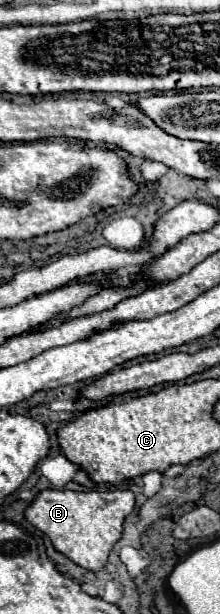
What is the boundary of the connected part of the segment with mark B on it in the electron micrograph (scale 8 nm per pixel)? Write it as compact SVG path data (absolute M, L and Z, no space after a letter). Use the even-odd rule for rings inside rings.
M59 488L41 490L35 500L25 510L27 522L37 530L47 534L53 548L67 556L71 562L99 572L107 564L111 546L121 538L123 520L131 514L135 506L135 496L131 490L109 490L109 492L71 492Z

